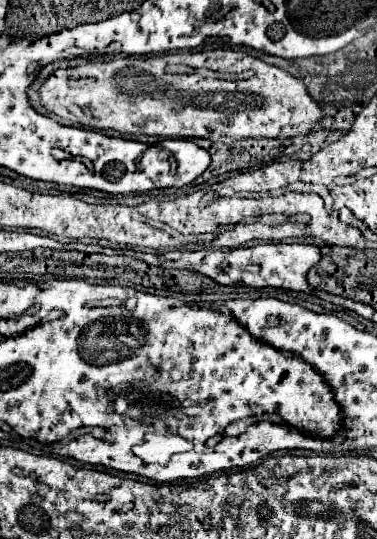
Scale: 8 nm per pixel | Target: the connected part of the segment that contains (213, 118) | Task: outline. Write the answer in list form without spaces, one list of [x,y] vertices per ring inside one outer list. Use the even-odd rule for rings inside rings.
[[[210,50],[210,52],[188,52],[188,54],[164,54],[164,56],[150,56],[150,58],[120,58],[120,60],[110,60],[110,62],[88,62],[84,66],[76,66],[76,68],[64,68],[64,70],[56,70],[40,88],[40,100],[42,106],[56,114],[58,118],[62,118],[68,124],[78,124],[78,126],[86,126],[86,128],[94,128],[94,130],[116,130],[120,134],[158,134],[158,136],[168,136],[168,138],[208,138],[212,142],[222,142],[222,144],[230,144],[242,138],[292,138],[292,136],[306,136],[314,130],[318,130],[318,122],[322,120],[322,108],[318,106],[318,102],[308,94],[304,82],[300,78],[294,78],[292,74],[284,72],[282,68],[270,66],[266,62],[262,62],[260,58],[254,58],[242,50]],[[166,64],[186,64],[192,68],[210,68],[216,72],[246,72],[246,70],[254,70],[254,76],[244,80],[244,102],[240,102],[240,94],[220,94],[220,90],[216,90],[216,94],[212,94],[212,78],[204,78],[200,74],[166,74]]]

